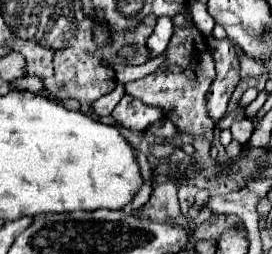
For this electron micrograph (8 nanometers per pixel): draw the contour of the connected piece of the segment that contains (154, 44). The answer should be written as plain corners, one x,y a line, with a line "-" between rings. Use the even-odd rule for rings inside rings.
158,17
154,33
148,39
148,49
150,49
152,57
160,55
168,47
170,35
172,35
172,21
170,21
170,17

